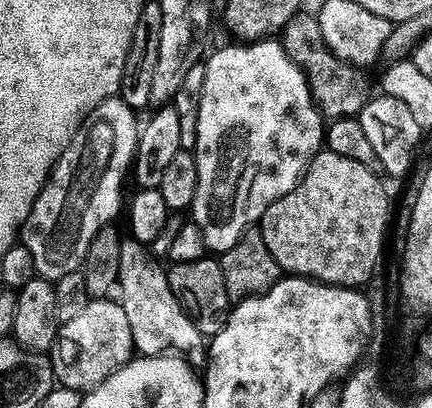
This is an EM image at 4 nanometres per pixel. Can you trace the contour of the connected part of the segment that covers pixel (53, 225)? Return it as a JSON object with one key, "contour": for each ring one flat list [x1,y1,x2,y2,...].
{"contour":[[119,97,105,99,92,109,85,123,72,137,68,154,59,162,52,172,52,178,36,197,30,216,24,221,20,231,20,239,32,255,34,270,47,280,56,280,68,273,79,270,85,264,86,254,102,227,111,226,115,222,118,210,123,210,122,186,126,183,126,173,131,170,138,145,140,120,136,111]]}

